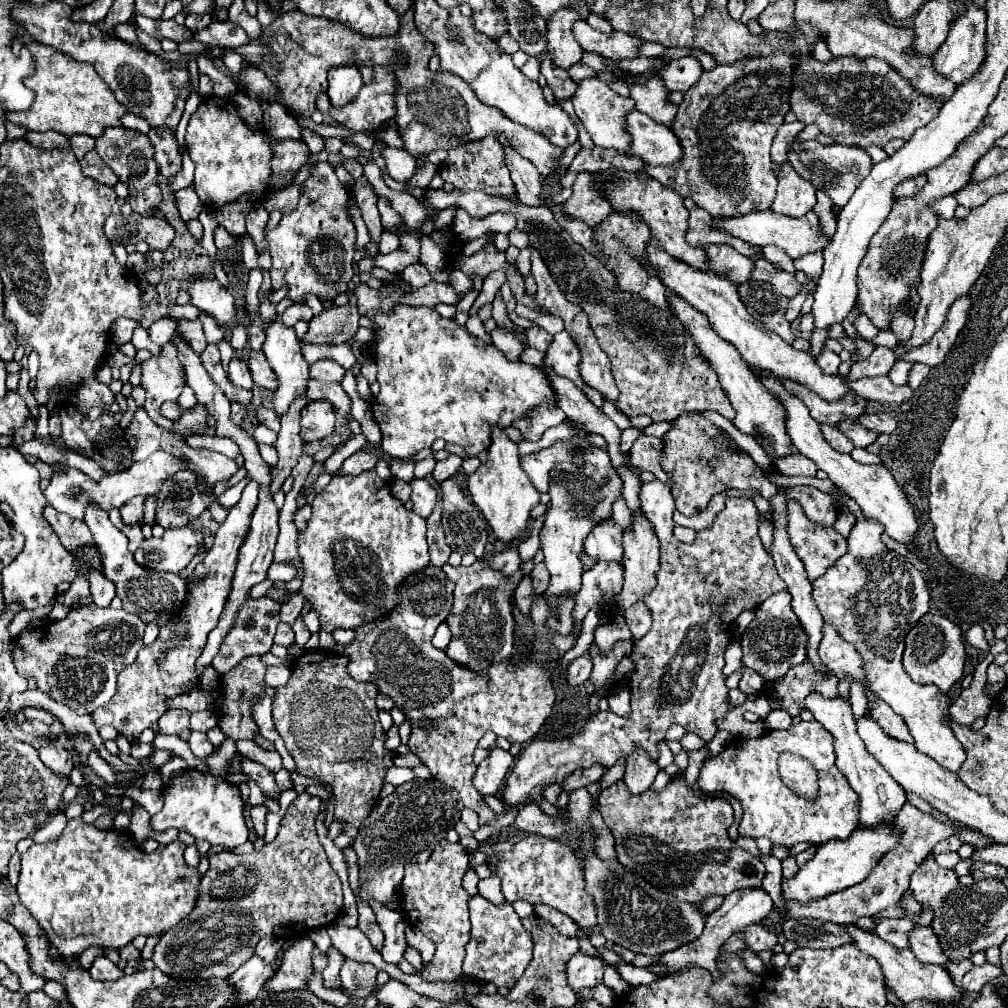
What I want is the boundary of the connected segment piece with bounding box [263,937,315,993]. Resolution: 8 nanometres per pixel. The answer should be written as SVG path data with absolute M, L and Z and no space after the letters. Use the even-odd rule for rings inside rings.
M309 937L297 939L291 945L291 959L285 959L279 973L263 985L263 991L267 993L279 993L279 991L293 991L301 989L303 981L311 977L311 949L315 943Z

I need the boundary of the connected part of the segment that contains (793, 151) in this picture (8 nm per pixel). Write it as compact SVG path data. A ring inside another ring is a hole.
M793 139L789 147L789 161L803 179L811 181L817 189L825 191L839 207L847 205L851 193L859 187L859 181L863 181L863 177L867 177L867 173L873 167L871 157L859 147L819 145L819 141L799 141L799 139Z

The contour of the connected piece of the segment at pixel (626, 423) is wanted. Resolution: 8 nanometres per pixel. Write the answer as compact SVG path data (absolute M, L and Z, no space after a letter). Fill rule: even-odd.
M605 401L605 405L603 405L603 413L605 413L605 415L607 415L607 417L609 417L621 431L625 431L627 427L631 427L631 421L629 421L623 413L619 413L609 401Z

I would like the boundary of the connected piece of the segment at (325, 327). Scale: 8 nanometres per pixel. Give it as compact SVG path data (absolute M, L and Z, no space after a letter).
M355 305L345 307L331 307L319 313L309 321L309 331L301 337L301 343L313 343L313 345L325 345L325 343L345 343L353 335L347 335L347 331L359 329L359 311Z

